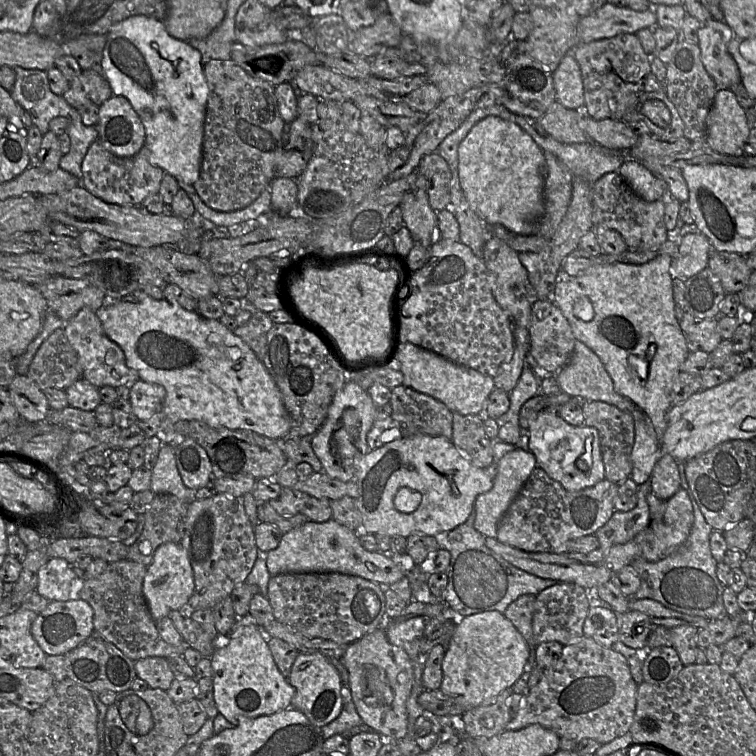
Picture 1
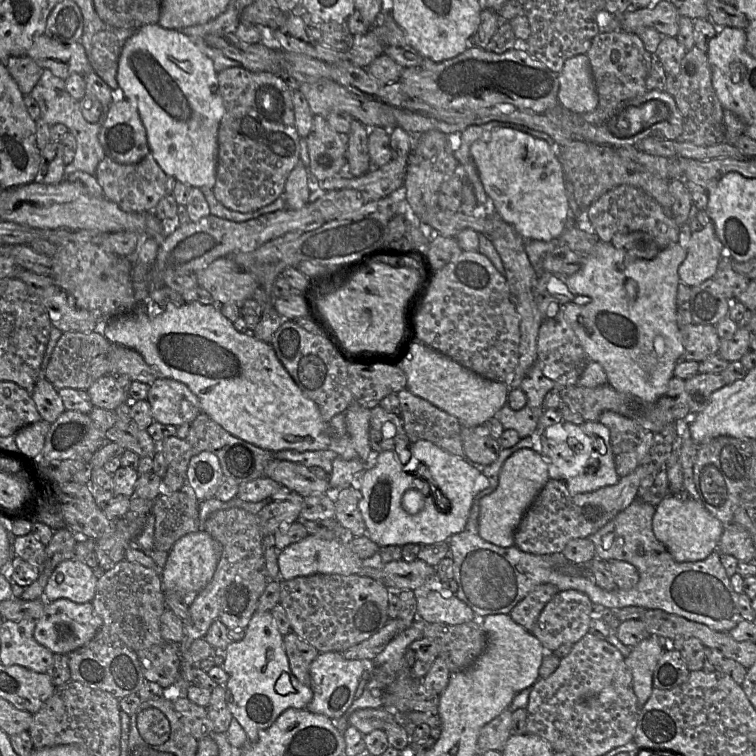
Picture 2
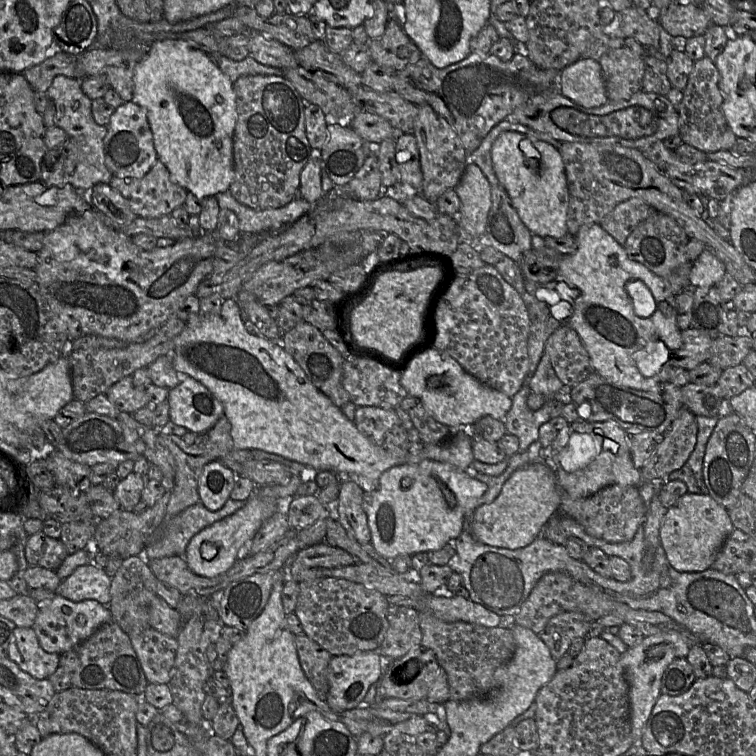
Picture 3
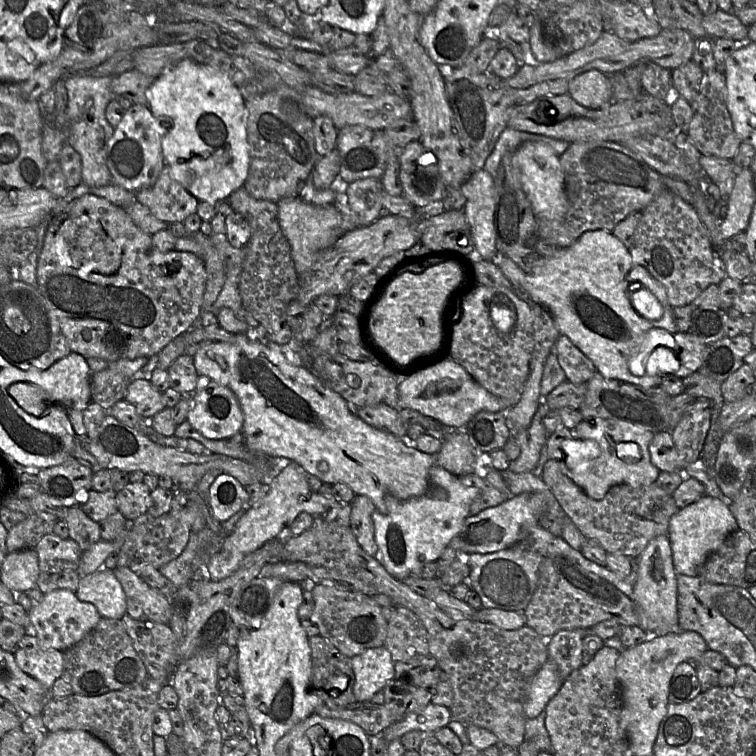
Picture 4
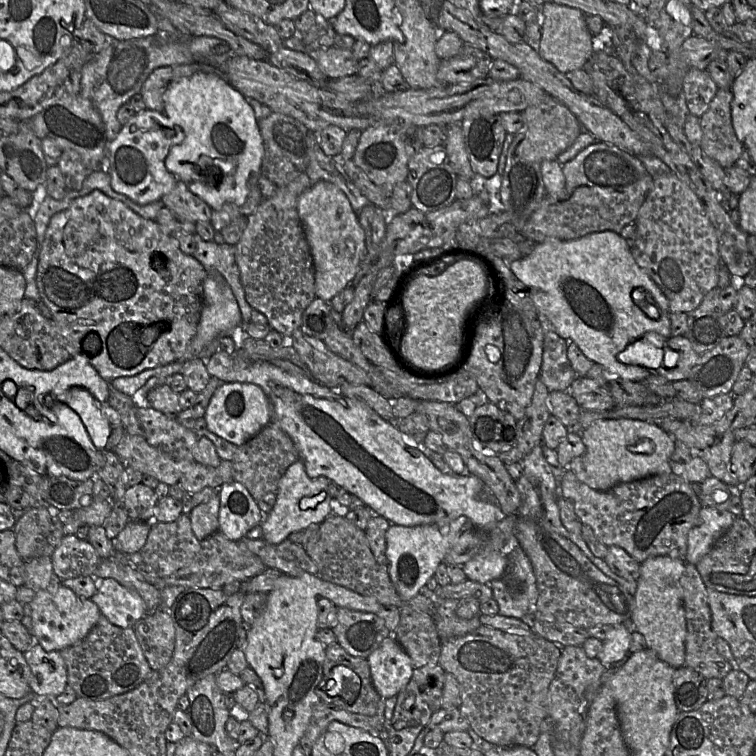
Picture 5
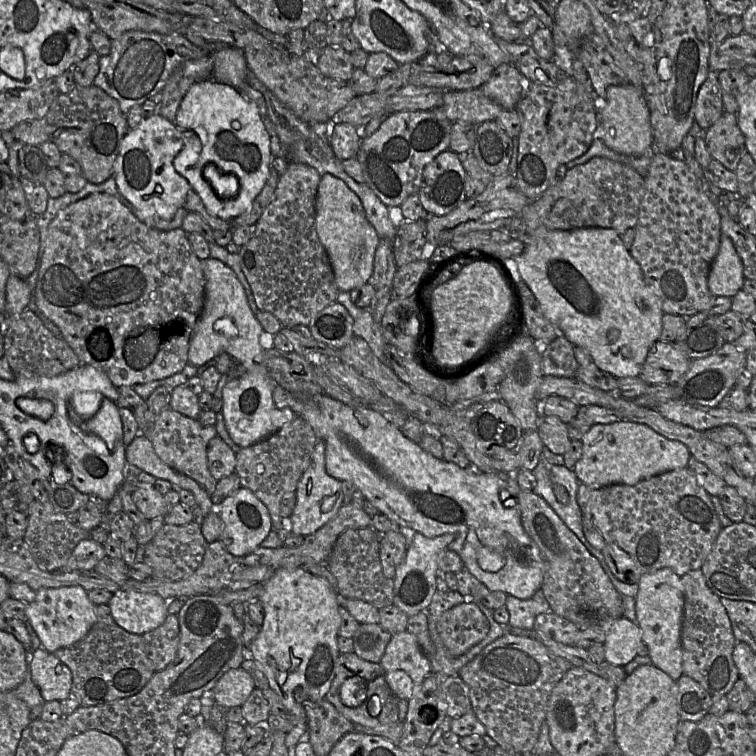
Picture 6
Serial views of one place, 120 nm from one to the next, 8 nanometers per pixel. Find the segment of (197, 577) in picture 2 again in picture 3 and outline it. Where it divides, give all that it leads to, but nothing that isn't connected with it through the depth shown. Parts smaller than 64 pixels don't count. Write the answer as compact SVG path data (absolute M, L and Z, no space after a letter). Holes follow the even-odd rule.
M255 491L243 508L203 529L190 540L183 559L193 573L207 578L214 578L225 573L242 557L249 543L267 518L276 511L288 516L288 500L290 499L263 498L257 493Z

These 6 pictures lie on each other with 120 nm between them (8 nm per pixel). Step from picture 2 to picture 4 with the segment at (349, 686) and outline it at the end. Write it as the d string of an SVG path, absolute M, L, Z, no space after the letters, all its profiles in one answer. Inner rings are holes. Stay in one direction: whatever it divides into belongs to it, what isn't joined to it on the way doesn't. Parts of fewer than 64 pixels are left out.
M384 646L369 648L351 658L355 676L353 695L356 702L369 702L393 678L395 662Z

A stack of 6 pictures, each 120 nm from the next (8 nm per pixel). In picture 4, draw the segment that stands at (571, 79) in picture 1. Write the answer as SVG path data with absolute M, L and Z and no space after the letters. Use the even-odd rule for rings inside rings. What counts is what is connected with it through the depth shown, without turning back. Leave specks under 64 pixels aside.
M596 69L578 74L570 81L568 94L582 106L598 109L612 102L609 76Z

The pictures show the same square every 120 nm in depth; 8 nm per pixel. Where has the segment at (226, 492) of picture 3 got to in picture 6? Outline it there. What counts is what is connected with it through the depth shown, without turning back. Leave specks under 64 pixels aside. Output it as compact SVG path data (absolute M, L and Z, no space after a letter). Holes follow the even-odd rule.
M241 487L222 501L219 507L221 536L227 551L233 556L244 556L258 547L272 530L272 519L265 504L246 487Z

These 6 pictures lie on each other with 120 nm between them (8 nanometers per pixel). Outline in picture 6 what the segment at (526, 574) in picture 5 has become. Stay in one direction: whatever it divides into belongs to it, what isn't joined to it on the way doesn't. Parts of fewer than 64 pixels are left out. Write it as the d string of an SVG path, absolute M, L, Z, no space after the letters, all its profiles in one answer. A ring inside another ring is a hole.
M541 589L531 598L524 600L507 595L505 607L510 615L507 626L523 630L532 630L536 617L550 611L550 605Z

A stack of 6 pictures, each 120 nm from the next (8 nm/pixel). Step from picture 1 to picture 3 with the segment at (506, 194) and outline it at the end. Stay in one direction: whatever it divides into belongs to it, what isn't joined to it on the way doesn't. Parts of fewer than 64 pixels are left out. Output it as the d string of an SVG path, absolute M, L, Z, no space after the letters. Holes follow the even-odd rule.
M508 131L494 141L491 159L497 179L532 235L545 238L562 237L568 233L567 178L561 155L554 146L519 132Z

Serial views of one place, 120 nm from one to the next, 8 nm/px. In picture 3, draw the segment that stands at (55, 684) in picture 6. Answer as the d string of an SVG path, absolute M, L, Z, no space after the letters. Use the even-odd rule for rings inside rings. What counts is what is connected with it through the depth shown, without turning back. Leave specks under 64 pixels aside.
M33 628L13 631L7 657L36 679L49 678L59 667L60 654L48 653L39 644Z

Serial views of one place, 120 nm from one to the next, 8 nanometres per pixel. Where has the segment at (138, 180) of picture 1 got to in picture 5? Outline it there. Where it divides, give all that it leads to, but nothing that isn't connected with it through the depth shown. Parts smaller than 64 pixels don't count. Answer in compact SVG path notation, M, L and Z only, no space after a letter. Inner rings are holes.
M178 181L160 201L164 207L191 222L210 222L213 211L211 207L181 181Z

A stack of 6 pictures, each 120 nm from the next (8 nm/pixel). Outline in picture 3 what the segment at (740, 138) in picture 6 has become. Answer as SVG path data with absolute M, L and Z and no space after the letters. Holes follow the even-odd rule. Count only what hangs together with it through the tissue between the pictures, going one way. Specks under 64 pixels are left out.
M708 56L694 62L687 85L683 90L678 113L679 135L684 143L706 153L732 149L737 136L730 128L723 111L722 93L719 89L719 71Z

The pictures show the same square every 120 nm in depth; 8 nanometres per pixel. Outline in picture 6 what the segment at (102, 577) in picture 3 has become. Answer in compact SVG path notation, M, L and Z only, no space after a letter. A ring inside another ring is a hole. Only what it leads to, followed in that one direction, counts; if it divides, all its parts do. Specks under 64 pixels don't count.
M134 590L113 593L108 603L115 622L124 630L143 635L161 626L168 613L167 600Z

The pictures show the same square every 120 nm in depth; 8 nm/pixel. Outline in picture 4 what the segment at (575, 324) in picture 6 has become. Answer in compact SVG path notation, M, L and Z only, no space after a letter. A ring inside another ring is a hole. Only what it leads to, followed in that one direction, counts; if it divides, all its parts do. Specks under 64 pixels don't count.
M599 229L585 232L572 245L558 250L557 254L539 259L531 271L524 271L500 252L492 262L509 279L512 287L520 288L527 293L531 303L542 305L550 312L560 335L567 336L605 378L650 388L659 386L663 376L676 372L679 361L673 351L656 344L655 336L652 343L646 343L646 335L652 329L664 329L671 335L678 332L666 288L645 267L633 263L629 249L611 231ZM632 286L644 287L657 298L663 308L659 319L644 318L633 308L629 296Z

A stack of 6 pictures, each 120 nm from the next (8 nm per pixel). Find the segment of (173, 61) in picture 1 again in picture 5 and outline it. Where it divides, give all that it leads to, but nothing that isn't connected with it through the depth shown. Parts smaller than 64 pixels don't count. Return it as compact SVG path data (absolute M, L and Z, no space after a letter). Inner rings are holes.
M199 72L169 86L164 94L163 113L184 133L182 142L169 150L167 170L212 210L226 203L242 206L252 187L257 186L264 155L258 122L246 97L230 84L227 76ZM216 173L220 182L212 185L208 177Z

